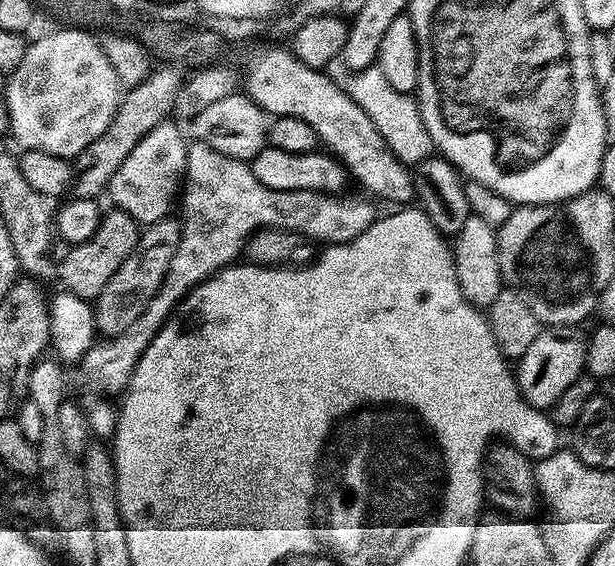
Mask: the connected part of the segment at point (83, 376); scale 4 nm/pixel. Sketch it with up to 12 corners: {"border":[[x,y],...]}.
{"border":[[192,141],[181,240],[149,308],[77,364],[122,395],[195,286],[258,230],[352,242],[370,197],[265,188],[250,165]]}

